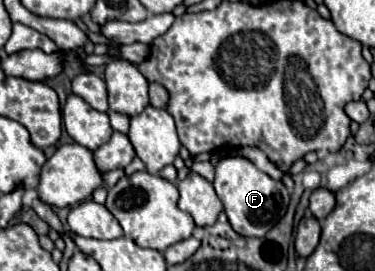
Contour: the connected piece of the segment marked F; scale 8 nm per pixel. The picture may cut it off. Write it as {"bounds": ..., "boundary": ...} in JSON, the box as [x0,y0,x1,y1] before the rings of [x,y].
{"bounds":[213,157,289,237],"boundary":[[[225,157],[215,167],[213,187],[225,207],[231,227],[243,237],[265,237],[285,215],[289,205],[289,193],[281,181],[271,179],[259,171],[251,161],[243,157]]]}

